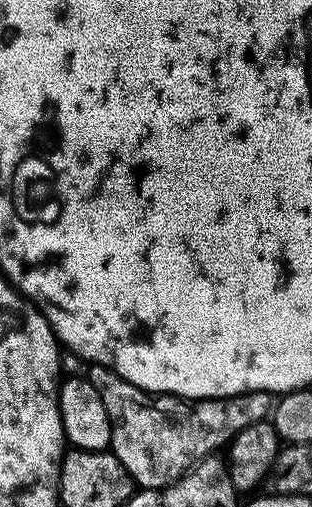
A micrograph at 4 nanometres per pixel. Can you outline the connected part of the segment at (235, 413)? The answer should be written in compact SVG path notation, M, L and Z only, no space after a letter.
M89 365L87 371L87 380L97 388L99 399L103 399L103 407L107 407L111 423L111 451L129 472L134 486L142 490L160 491L173 485L198 461L216 454L220 445L228 446L244 429L266 420L275 408L275 397L272 393L240 393L238 397L212 397L206 401L191 401L184 397L172 397L169 393L149 393L146 389L127 383L127 379L102 365Z

